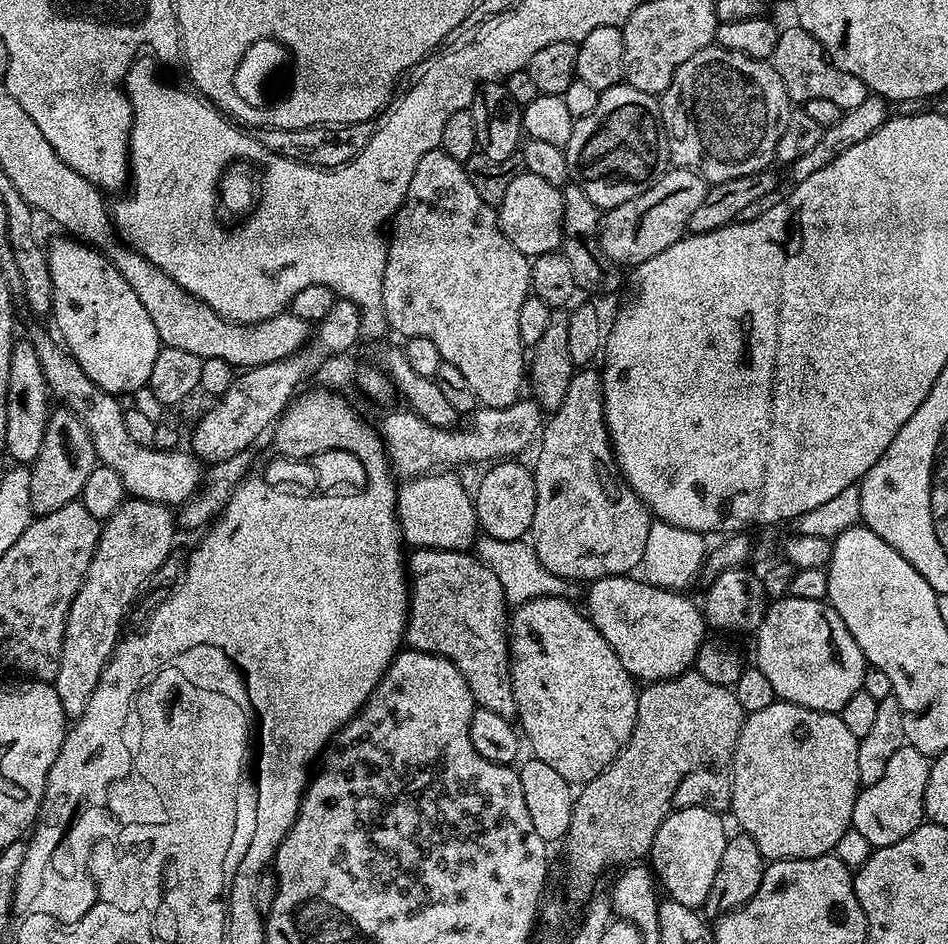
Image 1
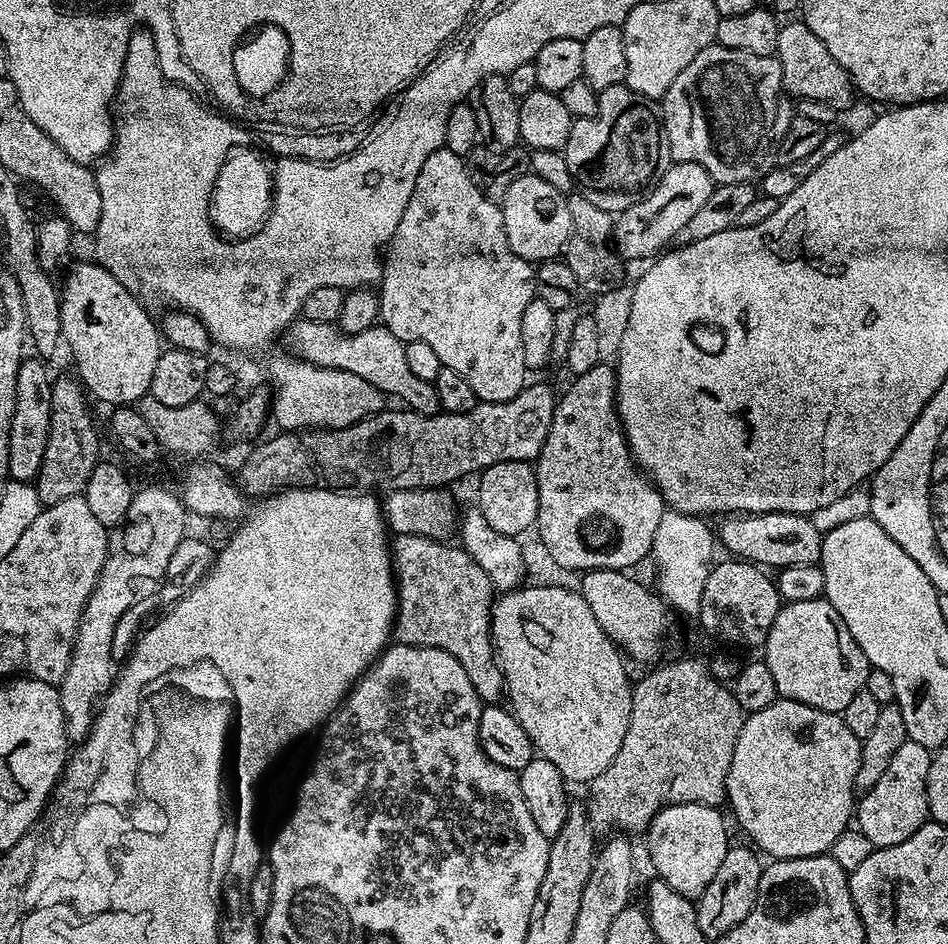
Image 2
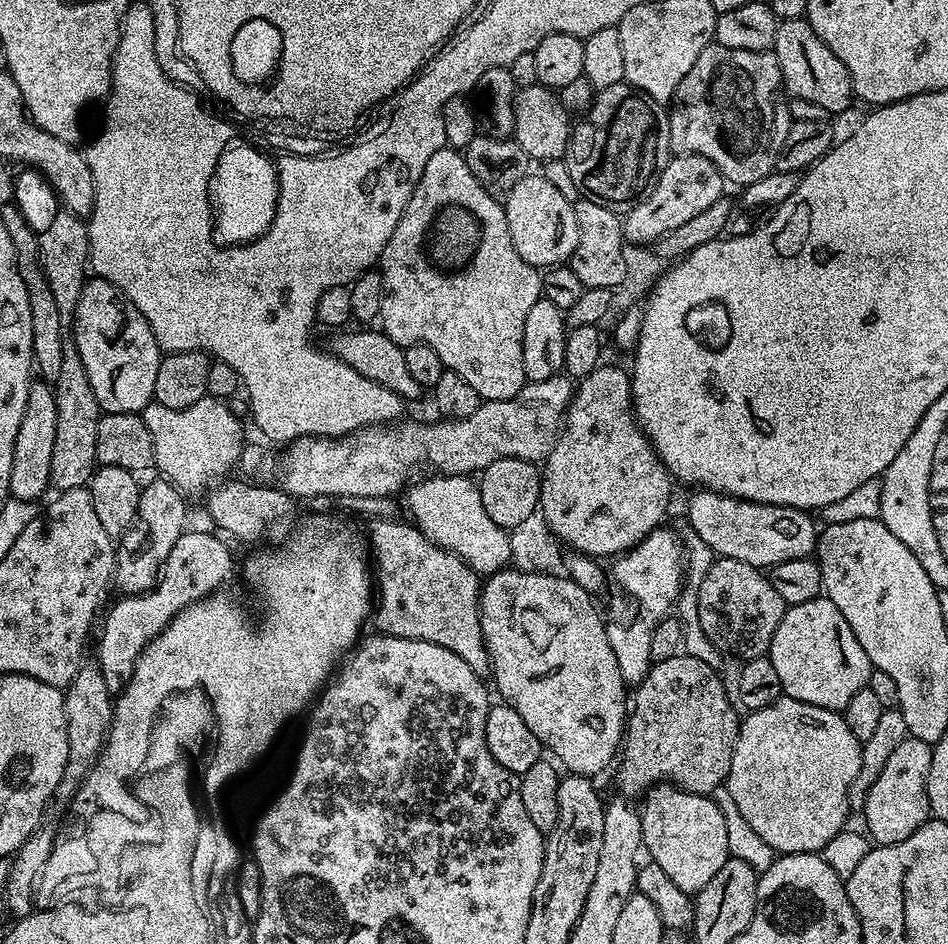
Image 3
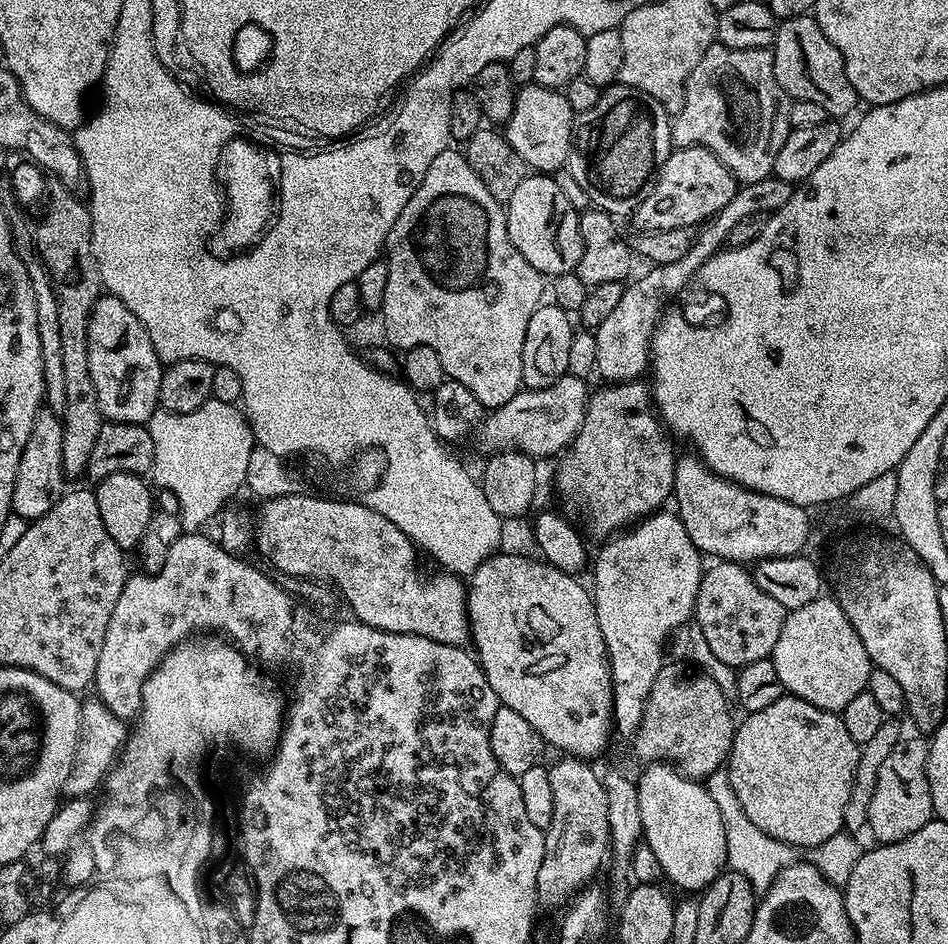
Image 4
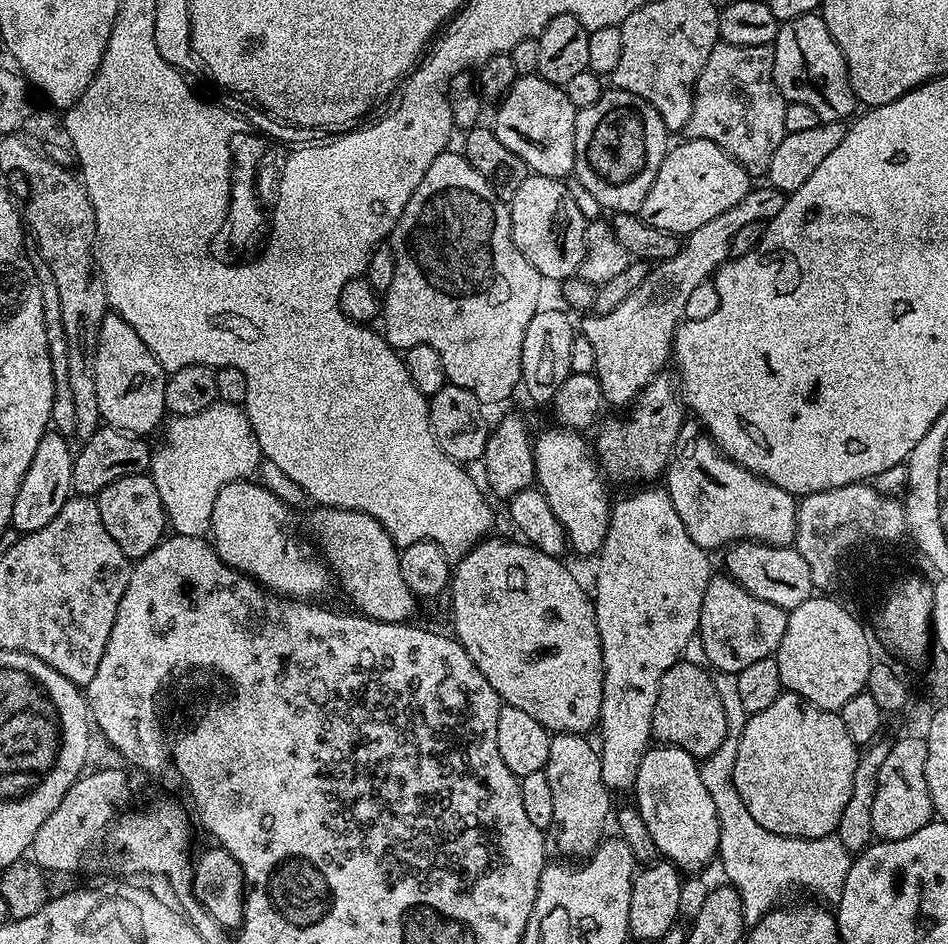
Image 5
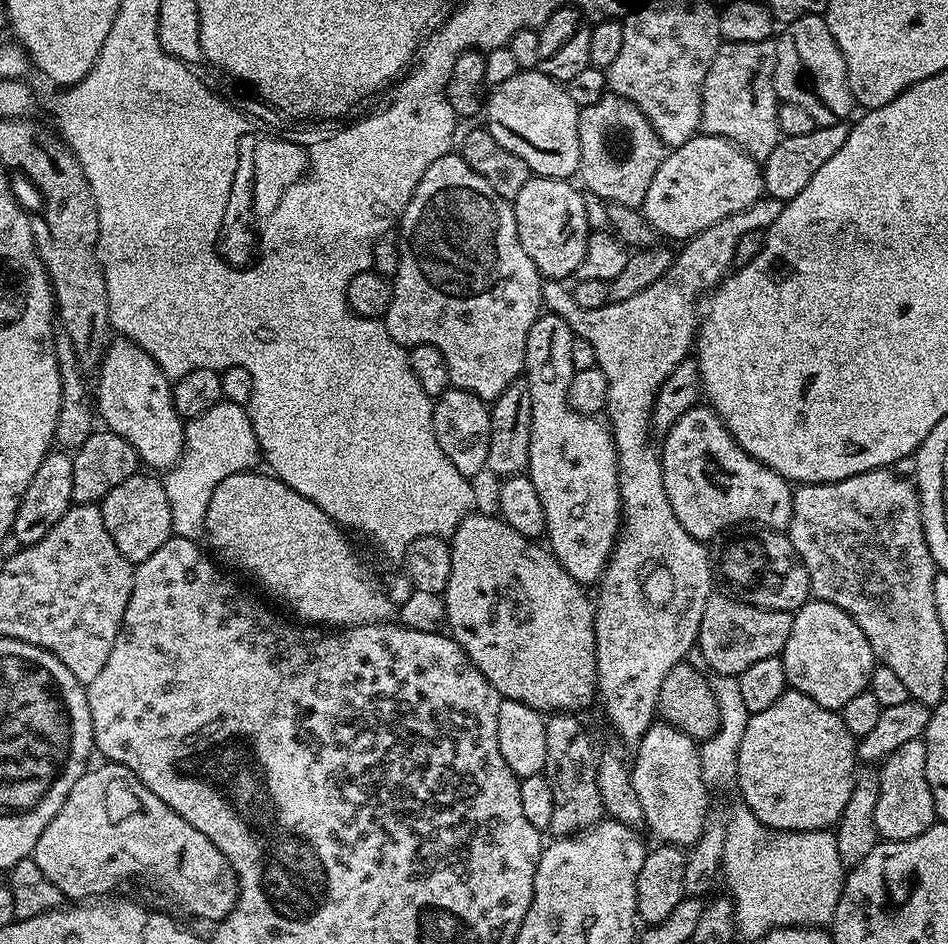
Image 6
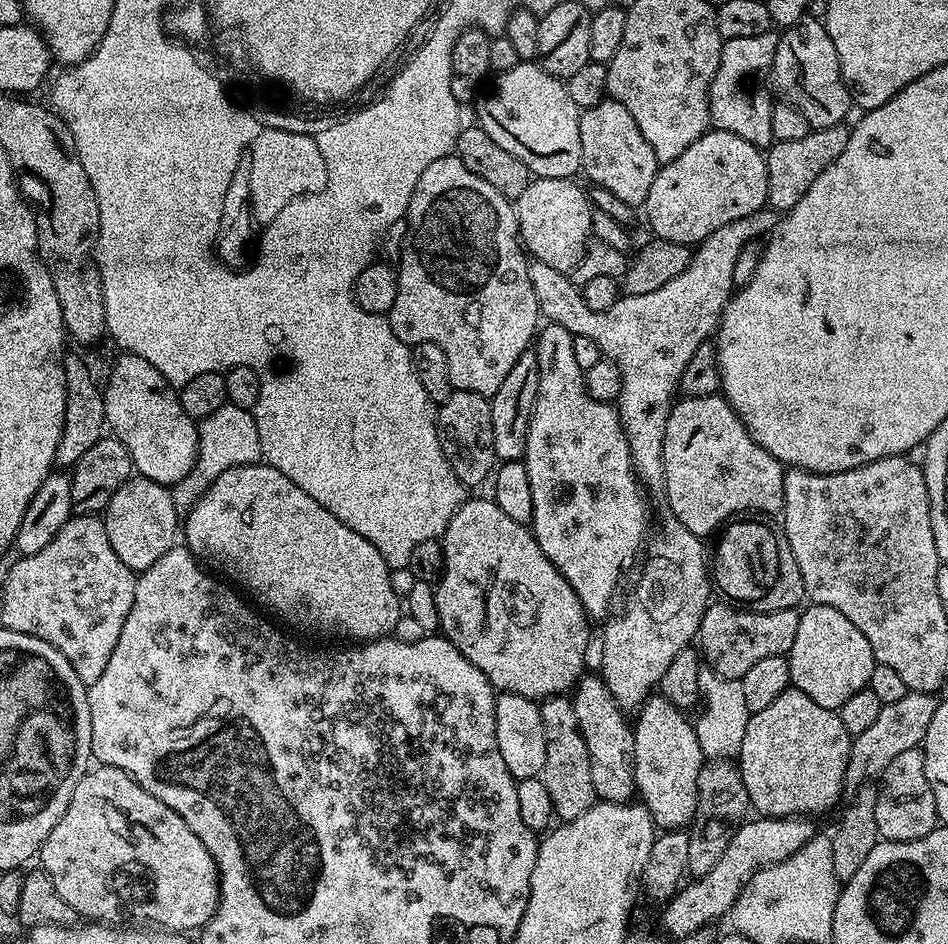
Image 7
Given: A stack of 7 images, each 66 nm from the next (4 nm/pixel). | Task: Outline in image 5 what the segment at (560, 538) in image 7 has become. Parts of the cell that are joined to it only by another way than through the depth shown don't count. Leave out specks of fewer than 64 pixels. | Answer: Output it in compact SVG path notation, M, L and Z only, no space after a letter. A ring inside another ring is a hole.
M544 306L534 314L534 318L530 318L530 326L526 326L526 338L522 338L520 379L529 398L540 404L547 405L553 400L562 382L573 373L570 366L570 342L574 335L574 320L572 324L571 318L563 307ZM559 426L551 427L546 429L540 437L537 435L534 440L532 453L536 459L535 483L543 492L546 502L550 502L550 510L554 510L554 518L558 518L558 522L562 522L562 530L568 539L568 548L576 551L580 556L592 558L599 553L608 529L610 499L608 500L608 488L604 485L605 477L602 475L602 469L594 455L593 445L589 441L587 444L580 437L583 435L579 431Z

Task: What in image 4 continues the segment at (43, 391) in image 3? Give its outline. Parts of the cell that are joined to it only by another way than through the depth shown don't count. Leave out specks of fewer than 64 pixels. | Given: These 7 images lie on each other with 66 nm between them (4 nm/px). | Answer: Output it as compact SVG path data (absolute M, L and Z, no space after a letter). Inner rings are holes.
M42 410L34 418L30 438L22 450L22 462L18 462L18 474L14 478L12 510L21 519L31 522L49 512L66 491L66 477L62 466L62 430L64 421L57 413Z

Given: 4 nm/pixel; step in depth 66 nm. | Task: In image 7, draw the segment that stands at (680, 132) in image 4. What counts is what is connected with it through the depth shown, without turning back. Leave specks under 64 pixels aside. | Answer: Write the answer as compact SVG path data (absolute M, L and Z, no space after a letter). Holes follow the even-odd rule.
M775 31L754 34L754 38L725 40L718 70L708 91L711 123L730 134L738 134L738 138L746 138L746 142L761 150L771 148L774 143L770 130L770 114L774 103L774 96L770 91L770 73L774 50L778 50L779 41L779 35Z

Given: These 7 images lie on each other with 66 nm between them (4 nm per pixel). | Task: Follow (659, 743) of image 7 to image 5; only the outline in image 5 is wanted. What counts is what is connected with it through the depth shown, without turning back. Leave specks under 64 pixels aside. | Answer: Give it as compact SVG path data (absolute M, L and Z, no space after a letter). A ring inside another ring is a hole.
M660 744L649 747L640 760L636 771L634 789L634 806L642 814L642 822L646 822L646 830L650 830L650 838L654 838L657 853L669 864L675 864L684 874L696 874L708 863L717 859L720 850L720 823L714 810L714 801L702 783L700 764L697 757L691 756L686 750L675 748L673 744Z

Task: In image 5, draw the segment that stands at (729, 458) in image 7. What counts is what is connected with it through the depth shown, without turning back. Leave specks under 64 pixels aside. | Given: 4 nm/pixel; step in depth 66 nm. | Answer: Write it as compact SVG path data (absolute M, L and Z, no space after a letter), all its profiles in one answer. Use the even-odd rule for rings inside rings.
M686 422L680 428L678 438L674 442L672 457L668 459L666 487L670 494L670 502L674 502L674 510L678 510L678 518L682 518L682 526L686 526L686 534L690 534L690 538L694 538L694 542L698 542L698 546L705 550L720 547L723 549L737 542L788 546L795 541L797 497L760 479L750 470L728 459L699 423Z

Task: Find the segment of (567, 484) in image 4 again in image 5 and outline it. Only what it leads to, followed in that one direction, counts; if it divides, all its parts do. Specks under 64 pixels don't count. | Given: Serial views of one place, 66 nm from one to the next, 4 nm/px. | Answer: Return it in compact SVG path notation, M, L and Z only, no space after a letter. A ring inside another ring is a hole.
M668 374L656 376L640 391L627 412L628 420L616 414L613 420L605 419L599 425L600 433L594 439L598 463L609 477L612 475L620 480L640 480L636 482L659 481L656 479L665 475L674 442L680 428L686 423L686 409L684 401L680 399L677 381L673 377L671 380Z

